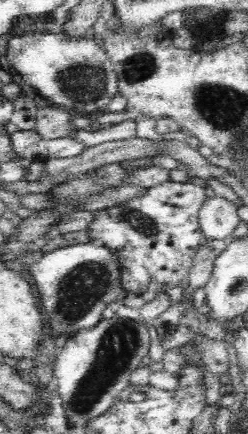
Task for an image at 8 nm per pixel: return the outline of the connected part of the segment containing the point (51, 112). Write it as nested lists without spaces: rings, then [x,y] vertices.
[[[53,106],[42,107],[36,110],[35,130],[46,141],[72,137],[78,133],[78,128],[72,125],[72,118],[76,115],[64,109]]]

